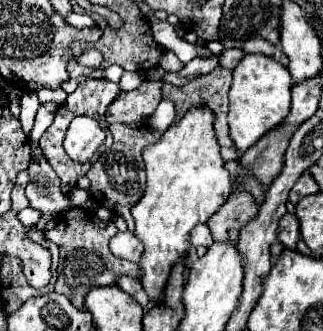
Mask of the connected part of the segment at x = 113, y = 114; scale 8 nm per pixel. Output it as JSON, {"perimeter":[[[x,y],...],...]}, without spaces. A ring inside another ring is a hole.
{"perimeter":[[[143,81],[129,93],[119,93],[105,113],[107,123],[139,123],[153,115],[161,101],[161,81]]]}

